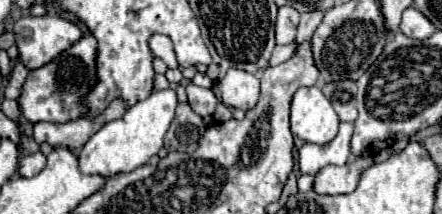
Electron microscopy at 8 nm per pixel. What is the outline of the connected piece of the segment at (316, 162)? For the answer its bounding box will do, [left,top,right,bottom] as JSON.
[300,123,354,175]

